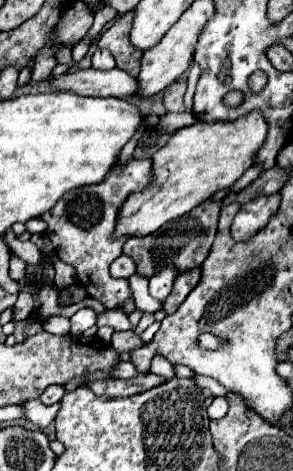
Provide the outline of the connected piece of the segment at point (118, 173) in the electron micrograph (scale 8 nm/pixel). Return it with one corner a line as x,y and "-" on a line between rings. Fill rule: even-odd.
148,155
130,157
126,163
116,161
104,181
96,185
82,185
80,189
72,189
72,193
64,193
64,197
60,197
60,201
48,213
42,215
48,225
44,235
50,239
54,251
58,253
58,259
72,265
76,269
78,281
86,285
88,295
108,309
120,309
126,301
132,299
128,279
114,279
108,271
110,263
122,255
122,245
126,243
122,239
112,241
118,209
130,193
150,183
150,175
152,161

